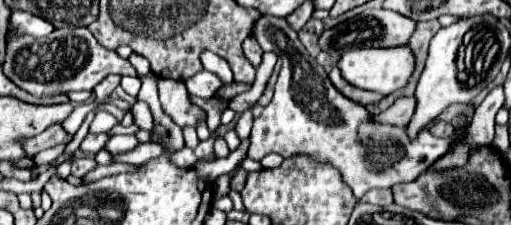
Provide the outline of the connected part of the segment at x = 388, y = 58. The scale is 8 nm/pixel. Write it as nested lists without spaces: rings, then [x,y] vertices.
[[[394,46],[394,48],[354,48],[352,58],[344,56],[344,64],[340,62],[338,66],[342,68],[344,78],[362,90],[372,90],[378,94],[394,94],[396,90],[404,88],[414,72],[414,52],[410,46]]]

